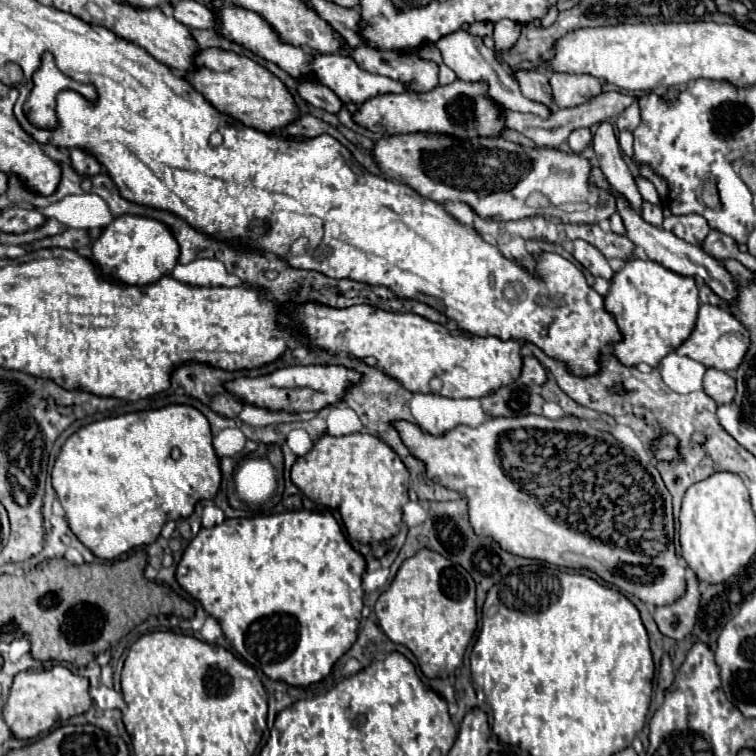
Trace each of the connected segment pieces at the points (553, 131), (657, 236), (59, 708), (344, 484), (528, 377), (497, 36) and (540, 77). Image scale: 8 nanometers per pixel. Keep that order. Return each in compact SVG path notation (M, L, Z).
M601 92L599 96L587 100L585 104L573 106L573 108L563 108L563 110L555 110L555 114L551 114L551 118L547 118L547 122L543 122L543 118L535 116L535 114L521 114L521 112L511 112L511 110L501 110L503 116L503 124L507 128L513 128L517 132L521 132L523 136L531 138L537 146L545 146L545 148L557 148L563 140L567 140L567 134L575 128L583 128L583 126L593 126L599 124L603 120L613 120L617 118L627 106L631 106L637 100L637 96L631 94L623 94L623 92Z
M593 166L591 168L591 172L589 172L589 184L591 186L597 186L601 190L607 190L609 194L615 196L617 212L621 214L621 220L623 220L623 226L625 226L625 234L637 246L639 252L643 252L647 258L651 258L651 260L667 266L669 270L675 270L677 274L691 274L695 278L703 278L703 282L707 282L707 286L711 286L711 290L715 294L719 294L721 298L731 298L731 294L735 294L735 290L731 290L731 278L727 278L727 270L719 270L719 264L715 262L715 258L711 258L709 254L703 254L703 250L699 250L699 246L687 244L685 240L677 238L675 234L671 234L671 232L667 232L663 228L657 228L657 226L647 224L641 218L641 214L631 208L631 204L627 202L627 198L623 194L619 194L617 190L611 188L609 180L605 178L605 174L601 172L599 166Z
M53 666L49 670L25 670L13 680L9 700L3 708L3 720L15 738L29 740L51 730L59 720L87 712L91 704L93 700L89 696L89 680L69 672L65 666Z
M357 432L347 436L323 434L309 454L291 468L293 484L313 502L337 506L347 534L361 544L389 540L401 528L401 508L409 500L409 474L399 456L379 438Z
M535 356L523 358L523 370L521 370L521 382L527 386L541 386L547 380L547 372L541 366L541 362Z
M499 20L493 28L493 40L495 40L495 52L505 52L515 46L519 38L521 26L513 20Z
M515 70L511 72L519 84L523 96L535 102L547 102L547 106L555 106L551 102L551 86L547 86L547 76L539 70Z

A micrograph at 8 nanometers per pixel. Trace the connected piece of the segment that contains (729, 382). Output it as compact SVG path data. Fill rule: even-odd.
M707 368L703 376L703 392L711 396L717 404L727 404L735 396L735 378L727 372Z

